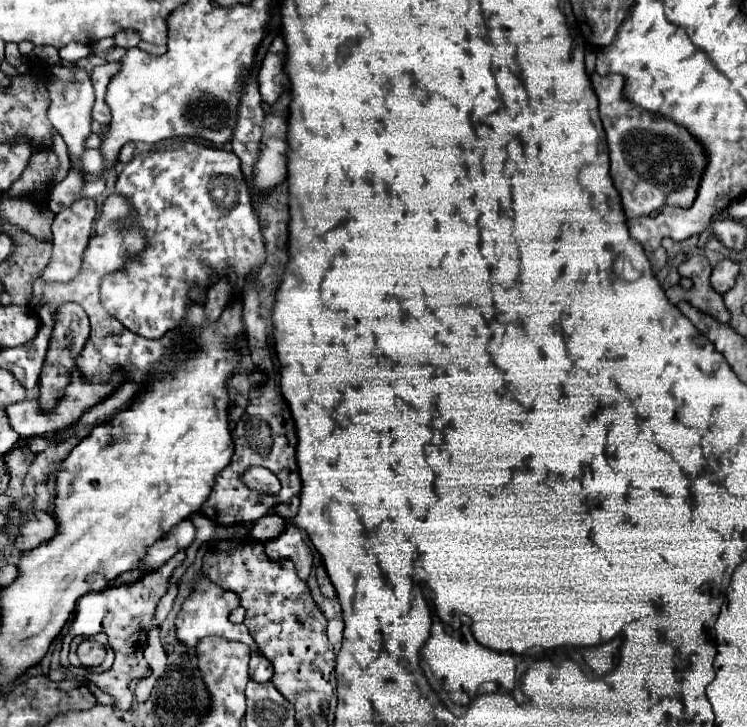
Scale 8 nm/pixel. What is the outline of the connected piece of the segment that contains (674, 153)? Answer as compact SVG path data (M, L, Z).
M594 73L590 81L598 95L598 113L610 153L610 175L620 193L624 215L628 219L636 219L650 215L666 203L688 207L696 197L698 183L706 167L704 149L684 127L628 103L622 97L624 79L620 75L602 77Z

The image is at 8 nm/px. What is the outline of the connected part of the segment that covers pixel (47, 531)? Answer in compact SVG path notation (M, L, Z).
M36 511L30 513L24 521L24 525L20 527L20 537L16 539L16 545L20 549L36 549L38 545L50 541L58 531L56 519L44 511Z

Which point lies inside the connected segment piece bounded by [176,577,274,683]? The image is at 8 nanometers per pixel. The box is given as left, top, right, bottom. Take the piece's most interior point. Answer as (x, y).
(206, 613)

